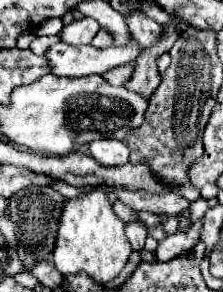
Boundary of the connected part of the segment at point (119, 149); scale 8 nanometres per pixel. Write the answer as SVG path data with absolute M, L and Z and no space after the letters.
M90 142L90 156L94 156L104 166L118 166L128 160L128 148L124 142Z

